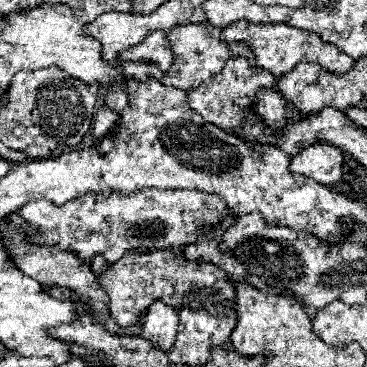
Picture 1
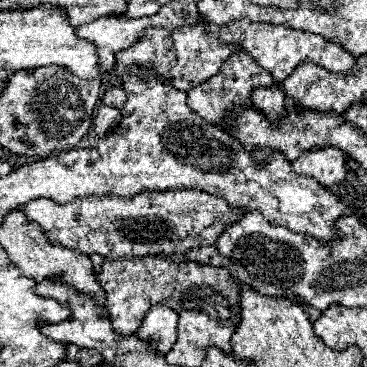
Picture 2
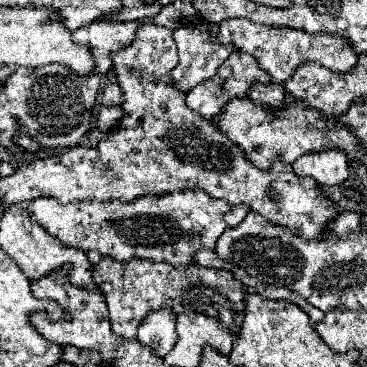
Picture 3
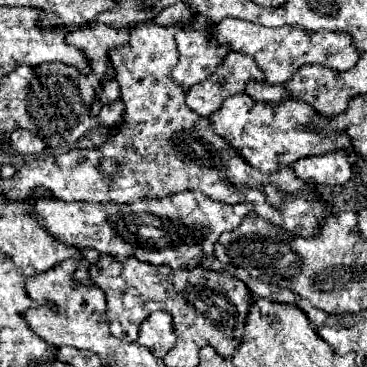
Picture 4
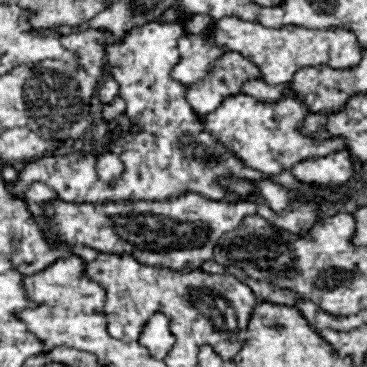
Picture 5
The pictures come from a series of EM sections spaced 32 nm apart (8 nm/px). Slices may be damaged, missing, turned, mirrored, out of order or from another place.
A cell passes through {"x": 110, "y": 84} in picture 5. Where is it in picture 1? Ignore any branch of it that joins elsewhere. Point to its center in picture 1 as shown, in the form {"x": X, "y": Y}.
{"x": 116, "y": 100}

